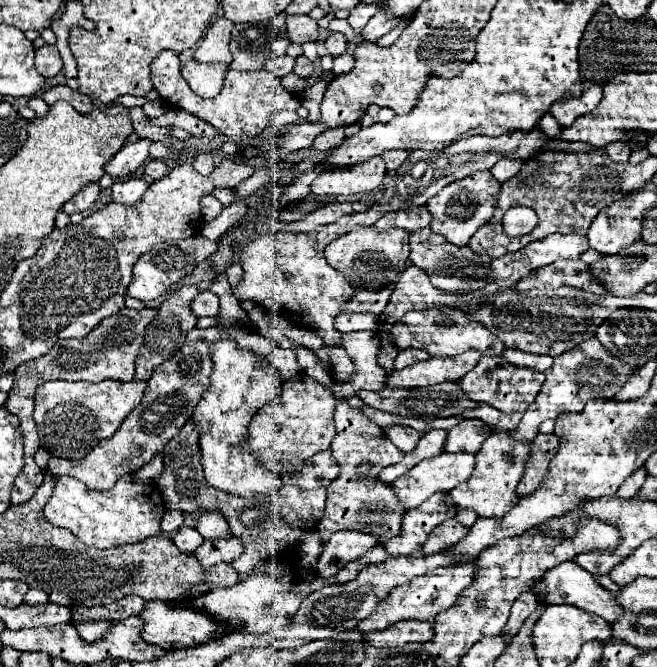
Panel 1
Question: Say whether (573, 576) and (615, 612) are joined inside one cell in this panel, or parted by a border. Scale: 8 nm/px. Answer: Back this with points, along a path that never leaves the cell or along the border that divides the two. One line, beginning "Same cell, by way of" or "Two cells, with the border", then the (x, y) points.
Same cell, by way of (593, 596)

